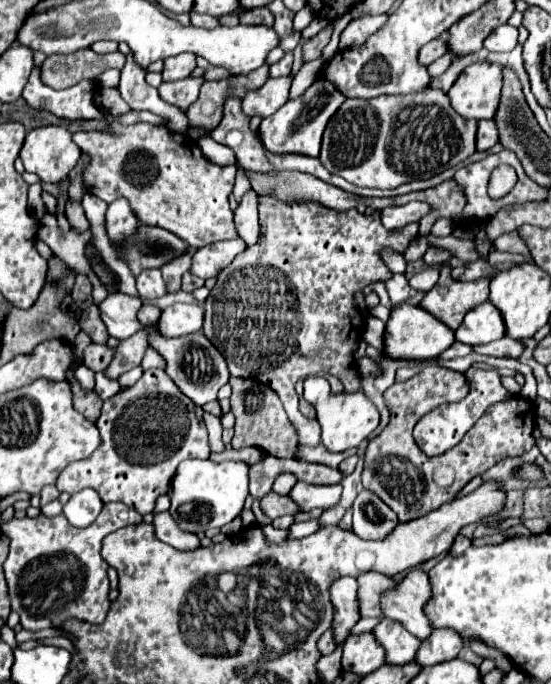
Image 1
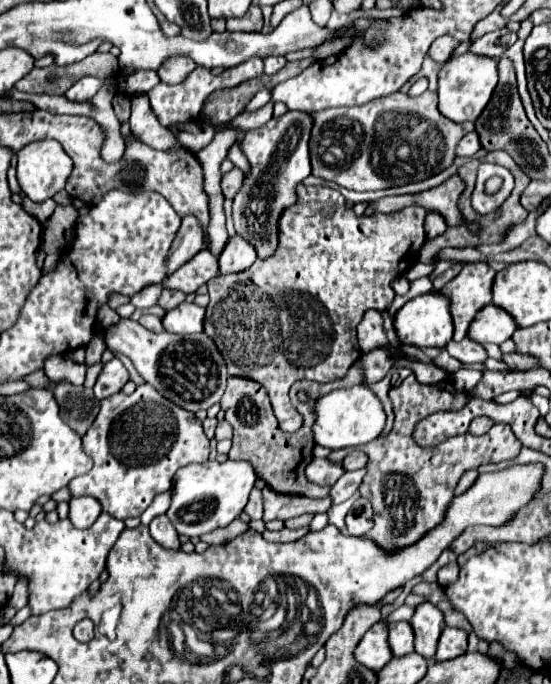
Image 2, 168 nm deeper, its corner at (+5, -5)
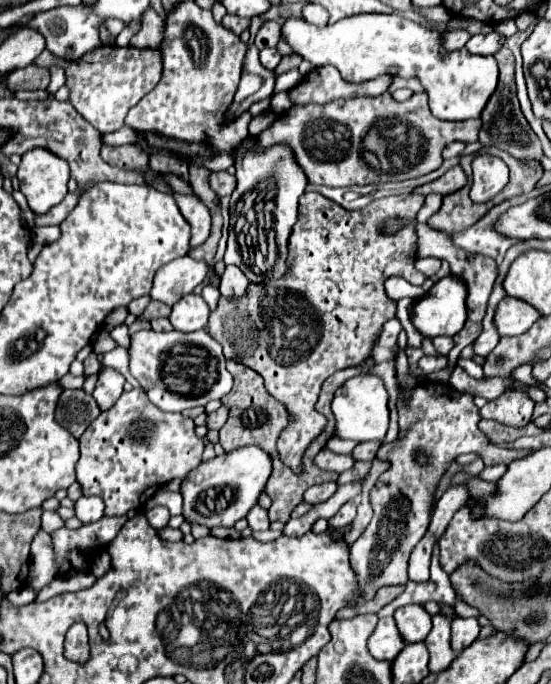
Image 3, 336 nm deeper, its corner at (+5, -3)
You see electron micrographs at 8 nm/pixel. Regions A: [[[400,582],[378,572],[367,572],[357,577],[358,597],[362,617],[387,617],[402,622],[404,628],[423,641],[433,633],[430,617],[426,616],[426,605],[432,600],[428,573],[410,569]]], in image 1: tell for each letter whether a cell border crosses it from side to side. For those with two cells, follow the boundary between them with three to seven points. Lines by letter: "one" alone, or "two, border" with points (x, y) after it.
A: two, border (397, 582), (393, 589), (389, 589), (380, 598), (380, 608), (384, 616)

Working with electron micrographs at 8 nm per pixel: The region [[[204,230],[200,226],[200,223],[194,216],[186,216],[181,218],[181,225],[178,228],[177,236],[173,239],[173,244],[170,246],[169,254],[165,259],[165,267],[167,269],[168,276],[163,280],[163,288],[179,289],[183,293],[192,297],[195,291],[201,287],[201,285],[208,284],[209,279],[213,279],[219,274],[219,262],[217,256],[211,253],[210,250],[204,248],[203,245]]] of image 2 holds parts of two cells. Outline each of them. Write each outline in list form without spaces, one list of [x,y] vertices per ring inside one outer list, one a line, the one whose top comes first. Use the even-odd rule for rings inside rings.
[[[194,216],[181,218],[177,236],[174,237],[169,254],[165,259],[168,275],[177,271],[179,267],[190,261],[194,255],[197,255],[204,248],[203,237],[204,230]]]
[[[202,248],[190,261],[165,277],[163,288],[179,289],[192,297],[201,285],[208,284],[209,279],[213,279],[218,274],[219,262],[217,256],[207,248]]]

